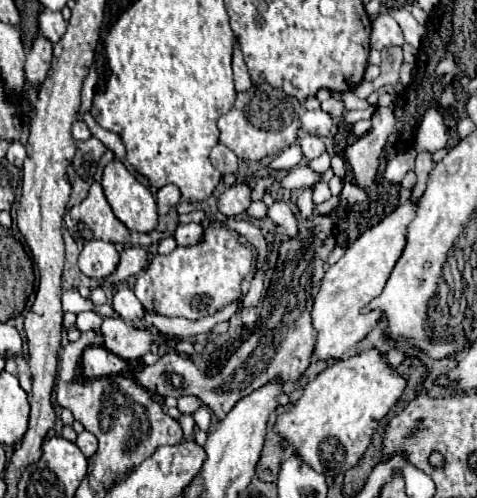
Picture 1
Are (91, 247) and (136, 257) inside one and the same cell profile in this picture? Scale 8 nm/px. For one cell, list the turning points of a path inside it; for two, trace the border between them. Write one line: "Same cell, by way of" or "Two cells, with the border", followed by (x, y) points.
Two cells, with the border (105, 282), (105, 280), (117, 269), (117, 266), (120, 262), (120, 253)

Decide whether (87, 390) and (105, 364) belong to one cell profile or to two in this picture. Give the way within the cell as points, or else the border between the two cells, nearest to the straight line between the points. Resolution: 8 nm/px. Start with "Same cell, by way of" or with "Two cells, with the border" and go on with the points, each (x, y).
Two cells, with the border (81, 379), (94, 380), (104, 378), (105, 376), (127, 375), (131, 376), (139, 386), (145, 388), (147, 392), (150, 392), (150, 395), (155, 397)

